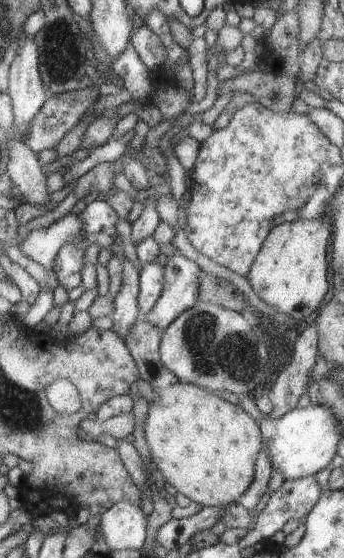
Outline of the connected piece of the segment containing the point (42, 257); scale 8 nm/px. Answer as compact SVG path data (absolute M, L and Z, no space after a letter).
M69 213L49 227L32 229L18 243L19 249L26 255L25 259L33 259L47 269L52 269L53 258L66 241L81 233L81 224L78 215Z

